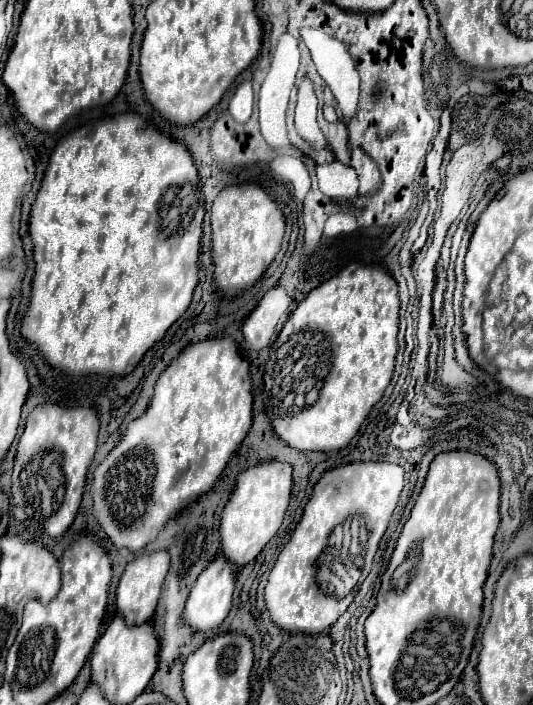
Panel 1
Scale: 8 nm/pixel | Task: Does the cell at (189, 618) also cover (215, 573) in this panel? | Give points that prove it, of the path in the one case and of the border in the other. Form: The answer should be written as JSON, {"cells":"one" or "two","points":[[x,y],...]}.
{"cells":"one","points":[[208,594]]}

